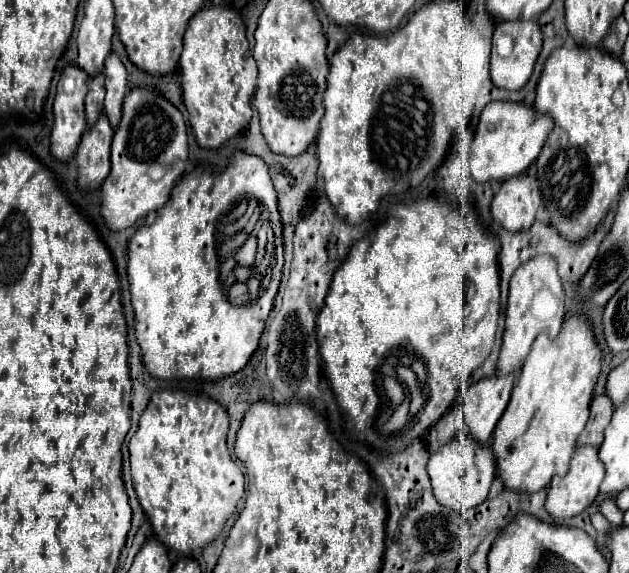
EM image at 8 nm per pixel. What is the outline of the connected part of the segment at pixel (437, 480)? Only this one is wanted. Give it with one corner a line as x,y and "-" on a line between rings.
467,436
465,440
453,438
451,442
441,446
439,450
435,450
429,458
427,472
429,472
433,494
435,494
437,502
447,508
453,508
457,512
465,512
469,508
479,506
487,498
489,486
497,472
497,464
495,464
495,456
493,456
493,450
489,448
489,444
475,444
475,440
471,440
471,436

